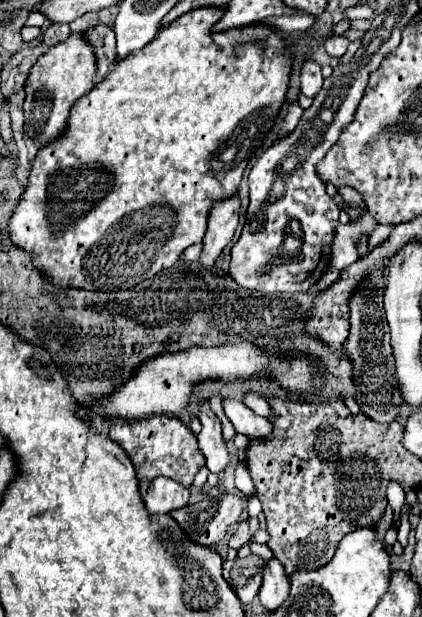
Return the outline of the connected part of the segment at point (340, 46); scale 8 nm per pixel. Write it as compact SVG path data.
M328 36L326 42L324 42L324 50L334 56L334 58L340 58L346 50L348 50L348 40L344 36Z

